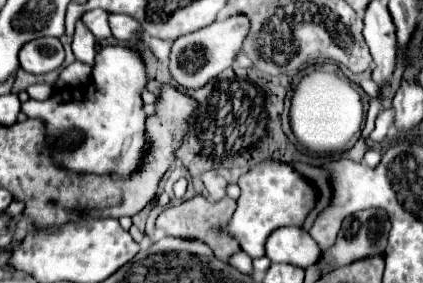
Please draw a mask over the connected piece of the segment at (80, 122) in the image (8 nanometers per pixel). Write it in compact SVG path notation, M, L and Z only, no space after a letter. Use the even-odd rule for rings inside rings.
M107 46L95 58L93 70L93 88L63 88L57 90L51 98L37 102L27 100L21 104L21 112L27 118L39 118L47 124L49 130L49 148L47 156L59 162L67 170L89 172L89 174L119 174L127 176L141 166L145 154L145 136L143 136L143 100L141 92L147 84L147 72L137 50L125 46ZM79 128L85 132L85 142L75 150L55 148L55 138L63 130Z

